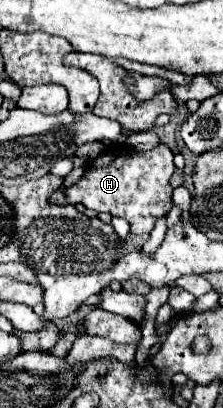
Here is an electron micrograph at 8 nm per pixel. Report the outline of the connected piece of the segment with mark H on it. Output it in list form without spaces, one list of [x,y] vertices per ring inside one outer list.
[[[159,144],[157,148],[149,152],[139,152],[123,146],[111,146],[103,154],[99,154],[95,160],[91,160],[85,168],[85,174],[71,186],[57,188],[49,204],[85,204],[85,208],[93,208],[97,212],[109,212],[111,216],[125,218],[131,226],[133,236],[149,234],[155,226],[155,222],[165,216],[171,210],[171,192],[169,178],[173,174],[173,152]]]

